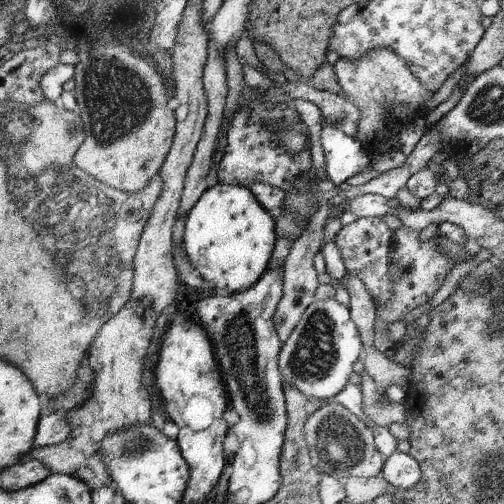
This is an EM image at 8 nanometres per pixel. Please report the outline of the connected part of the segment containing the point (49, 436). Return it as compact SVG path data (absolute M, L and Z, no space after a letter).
M58 409L40 419L39 431L35 436L37 447L57 445L71 436L71 426L67 414L66 409Z

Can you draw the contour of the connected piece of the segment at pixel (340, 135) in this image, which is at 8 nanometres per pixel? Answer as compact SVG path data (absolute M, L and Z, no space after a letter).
M325 119L321 142L325 152L327 175L336 186L370 167L368 148L362 145L362 142L326 123Z

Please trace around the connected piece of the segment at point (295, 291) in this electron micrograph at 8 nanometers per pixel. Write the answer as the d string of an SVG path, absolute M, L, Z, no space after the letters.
M346 198L342 202L342 205L340 205L340 208L335 208L331 203L326 203L318 207L311 216L307 227L292 244L283 265L283 298L279 300L278 308L274 316L275 327L279 333L279 339L283 343L288 340L290 333L296 328L298 322L300 322L302 313L306 310L306 307L314 302L314 294L316 294L316 288L318 288L319 283L317 278L318 274L316 269L314 269L312 259L318 254L318 251L321 250L321 246L323 245L324 226L332 218L334 212L342 213L348 210L350 200L354 200L354 198Z

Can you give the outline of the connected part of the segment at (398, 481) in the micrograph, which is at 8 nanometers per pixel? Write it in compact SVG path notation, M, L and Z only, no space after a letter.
M396 451L386 459L382 474L391 489L408 490L420 480L421 468L419 462L408 453Z

